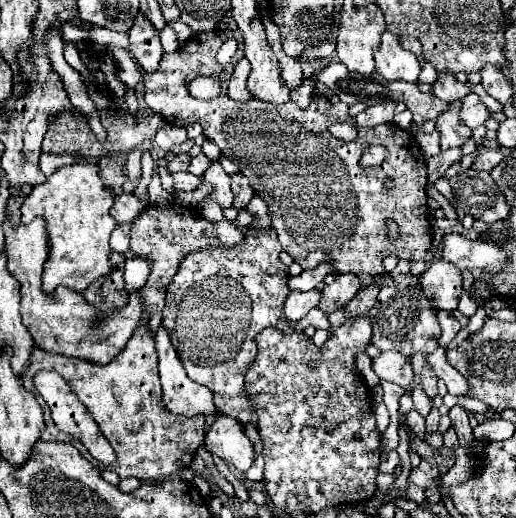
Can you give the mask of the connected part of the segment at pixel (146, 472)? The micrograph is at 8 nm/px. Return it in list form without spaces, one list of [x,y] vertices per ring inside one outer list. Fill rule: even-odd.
[[[142,320],[138,324],[126,348],[106,366],[98,366],[96,362],[86,362],[84,358],[66,358],[66,356],[50,354],[34,346],[30,354],[30,364],[22,374],[22,382],[24,388],[28,388],[36,396],[38,404],[44,410],[46,426],[42,430],[42,438],[52,442],[56,440],[66,442],[66,434],[62,434],[54,426],[50,418],[50,410],[46,402],[40,400],[32,382],[34,374],[42,368],[56,370],[70,384],[72,392],[80,398],[80,402],[88,408],[100,432],[104,432],[104,436],[116,450],[118,460],[110,468],[120,478],[134,476],[142,482],[166,478],[182,468],[188,468],[194,460],[198,446],[204,442],[206,422],[202,414],[198,414],[198,418],[182,418],[180,414],[170,414],[170,410],[162,406],[162,386],[160,386],[158,364],[156,364],[156,348],[154,348],[154,338],[150,334],[148,320]]]

